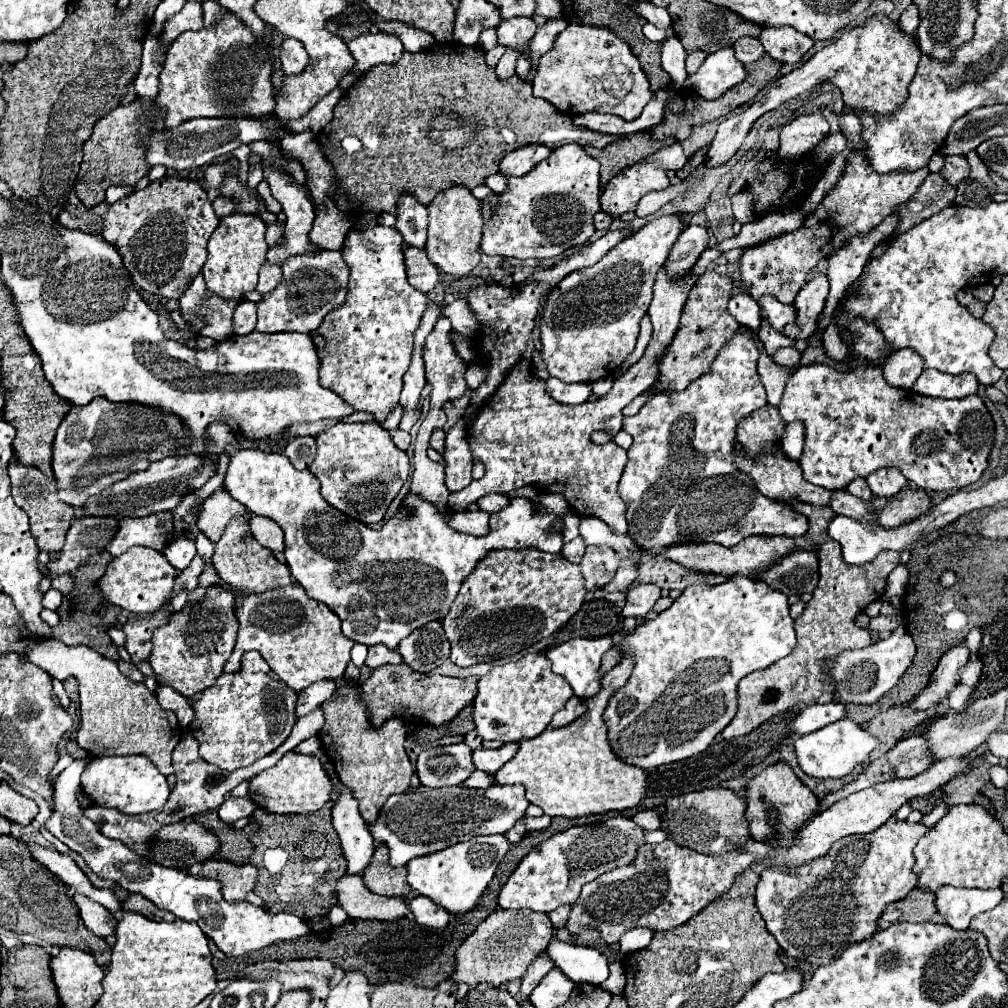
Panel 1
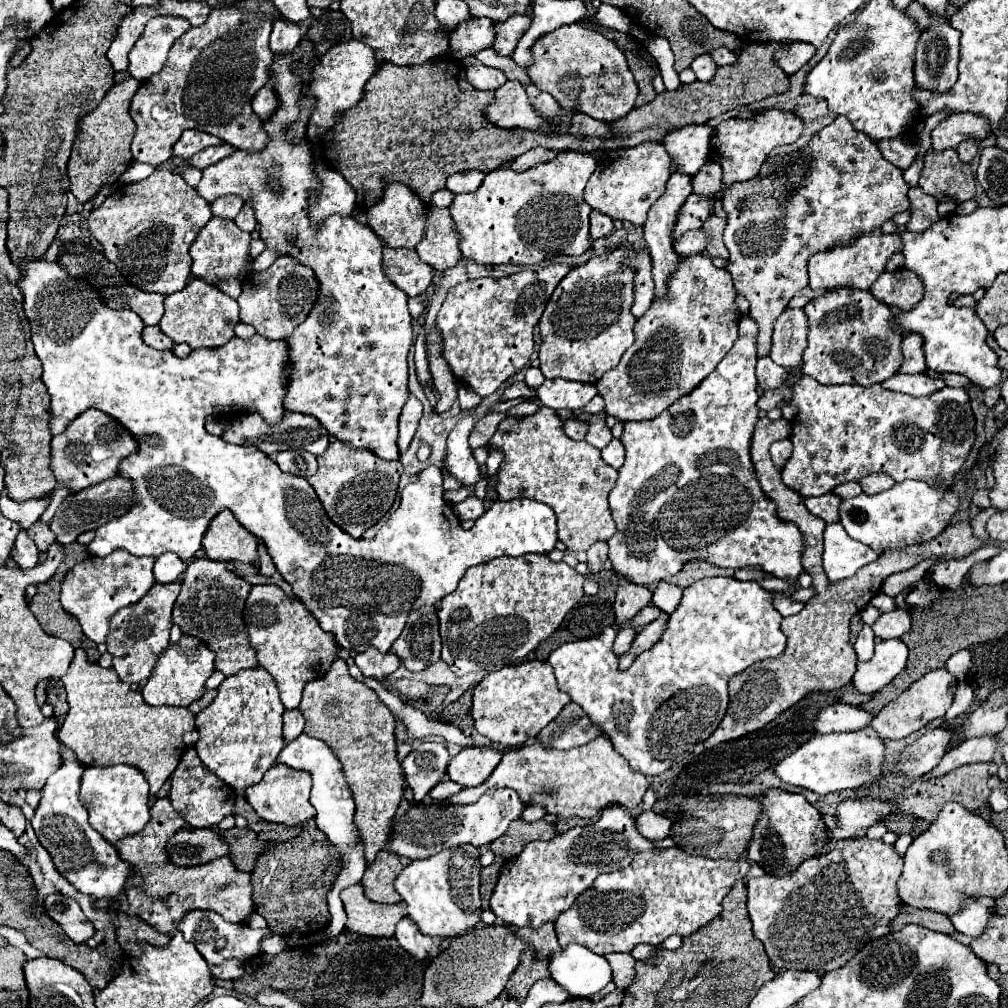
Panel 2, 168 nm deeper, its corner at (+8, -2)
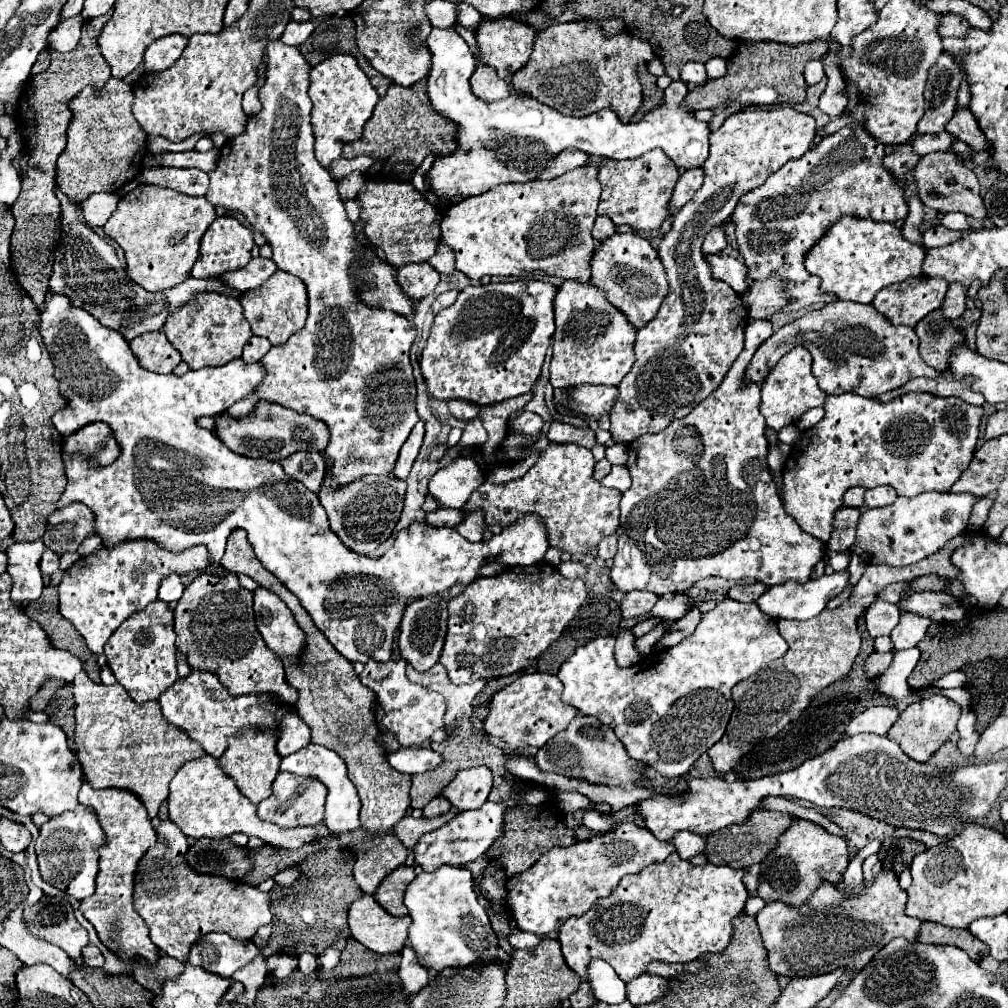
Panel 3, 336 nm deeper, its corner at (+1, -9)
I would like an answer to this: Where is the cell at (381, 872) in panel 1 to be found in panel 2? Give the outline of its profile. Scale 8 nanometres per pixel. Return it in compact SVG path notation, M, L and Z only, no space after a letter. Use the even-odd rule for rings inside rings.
M388 850L380 852L376 856L376 860L366 868L364 878L362 878L362 886L364 886L366 896L374 902L398 904L402 898L394 890L394 878L400 874L402 868L404 866L398 856L390 854Z

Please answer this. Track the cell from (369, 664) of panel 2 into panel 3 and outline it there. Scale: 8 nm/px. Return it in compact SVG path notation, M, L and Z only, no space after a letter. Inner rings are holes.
M391 659L387 663L369 661L365 665L365 671L359 677L361 677L361 683L375 693L377 707L381 709L381 719L379 719L381 725L387 731L395 733L403 747L425 743L431 739L431 735L437 729L445 727L445 721L443 721L443 715L447 711L445 697L441 693L425 689L423 685L411 683L405 675L405 659Z

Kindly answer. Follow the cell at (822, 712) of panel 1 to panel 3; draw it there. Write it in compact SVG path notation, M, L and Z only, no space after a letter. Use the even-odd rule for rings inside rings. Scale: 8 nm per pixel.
M889 705L869 707L869 709L865 709L863 713L859 713L857 717L851 719L845 735L857 735L857 733L887 735L887 731L897 721L897 717L899 717L897 707L889 707Z

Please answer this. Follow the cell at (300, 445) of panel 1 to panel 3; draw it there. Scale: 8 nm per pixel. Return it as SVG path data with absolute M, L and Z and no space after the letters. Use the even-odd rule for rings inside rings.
M297 451L297 453L289 455L285 461L281 461L281 465L289 477L301 481L309 491L313 491L313 493L319 491L319 487L323 483L323 473L325 473L321 453Z

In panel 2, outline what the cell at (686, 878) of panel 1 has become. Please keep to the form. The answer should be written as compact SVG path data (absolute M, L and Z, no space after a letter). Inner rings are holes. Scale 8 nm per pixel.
M654 848L636 854L630 866L612 874L600 874L592 888L576 896L572 908L562 912L554 922L560 946L568 946L570 942L582 944L596 954L608 952L630 952L636 944L658 946L668 936L688 936L696 932L700 926L708 924L714 916L722 912L722 898L730 892L736 880L746 878L750 864L746 860L708 860L702 856L690 856L680 848Z

